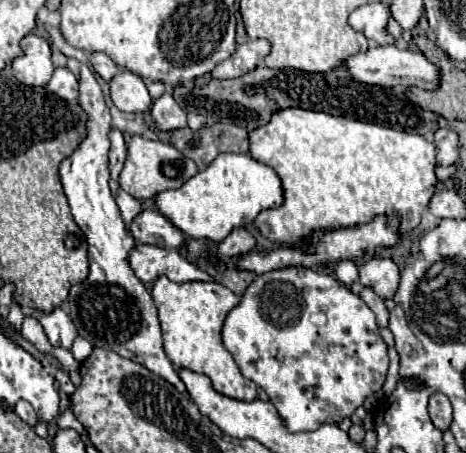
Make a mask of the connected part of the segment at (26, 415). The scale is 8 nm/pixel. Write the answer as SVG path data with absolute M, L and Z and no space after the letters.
M20 400L20 402L16 404L16 414L18 414L24 422L28 422L30 426L35 426L39 422L36 410L34 410L31 404L24 402L24 400Z

